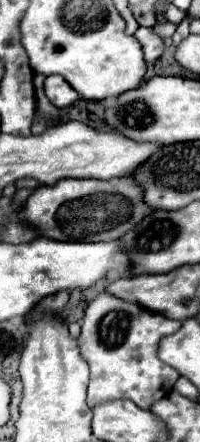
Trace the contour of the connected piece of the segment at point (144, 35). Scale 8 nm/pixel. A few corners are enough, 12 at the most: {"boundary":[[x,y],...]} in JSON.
{"boundary":[[138,28],[134,36],[142,44],[146,62],[164,52],[164,42],[152,28]]}

